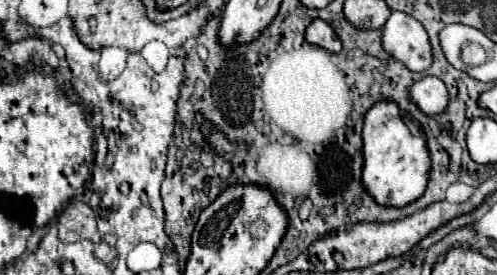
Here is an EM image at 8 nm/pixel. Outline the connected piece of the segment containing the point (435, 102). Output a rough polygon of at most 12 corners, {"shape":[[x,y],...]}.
{"shape":[[427,76],[409,88],[409,98],[427,116],[447,108],[445,84]]}

